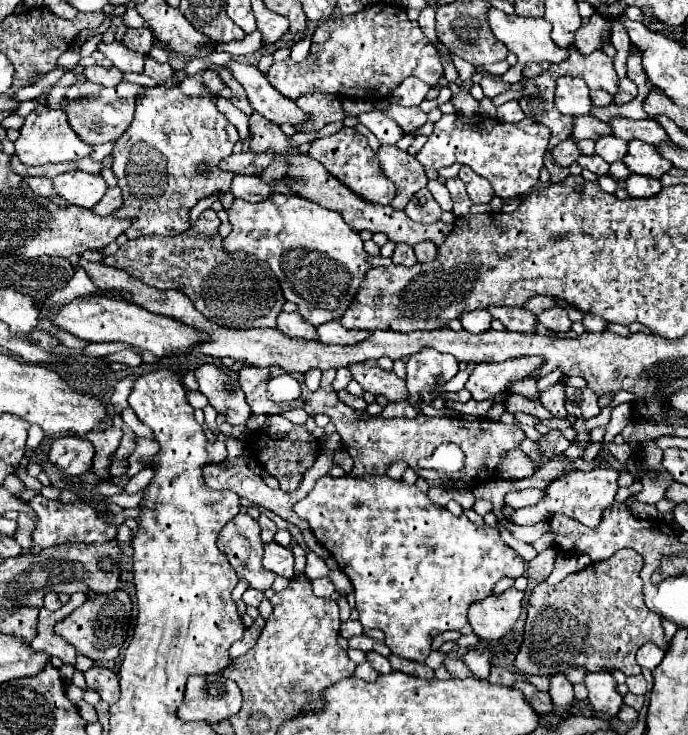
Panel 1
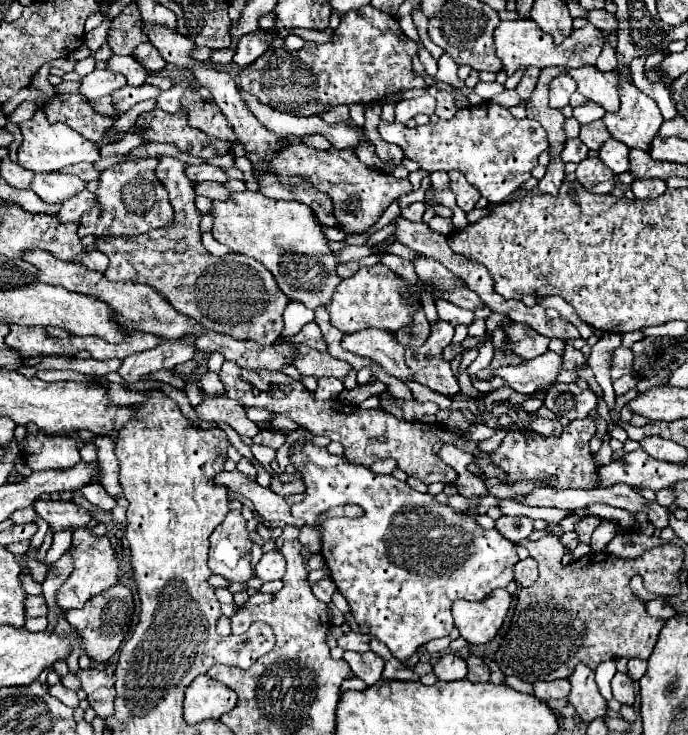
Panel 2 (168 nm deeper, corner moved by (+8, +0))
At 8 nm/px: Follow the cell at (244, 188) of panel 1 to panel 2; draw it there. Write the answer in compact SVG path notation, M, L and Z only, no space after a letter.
M200 182L192 186L196 196L206 196L210 200L224 200L230 196L230 192L220 182Z

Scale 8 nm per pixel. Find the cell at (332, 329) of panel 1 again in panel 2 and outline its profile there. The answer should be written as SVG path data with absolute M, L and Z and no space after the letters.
M362 330L356 334L346 334L342 338L342 348L370 358L386 374L402 382L414 380L410 368L404 362L404 346L398 344L396 338L386 330Z

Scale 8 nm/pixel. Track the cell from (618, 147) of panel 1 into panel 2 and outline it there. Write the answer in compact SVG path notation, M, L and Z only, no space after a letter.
M608 140L600 148L600 160L614 174L622 174L622 172L626 172L630 168L628 166L628 154L630 154L630 148L624 142L618 142L618 140Z

